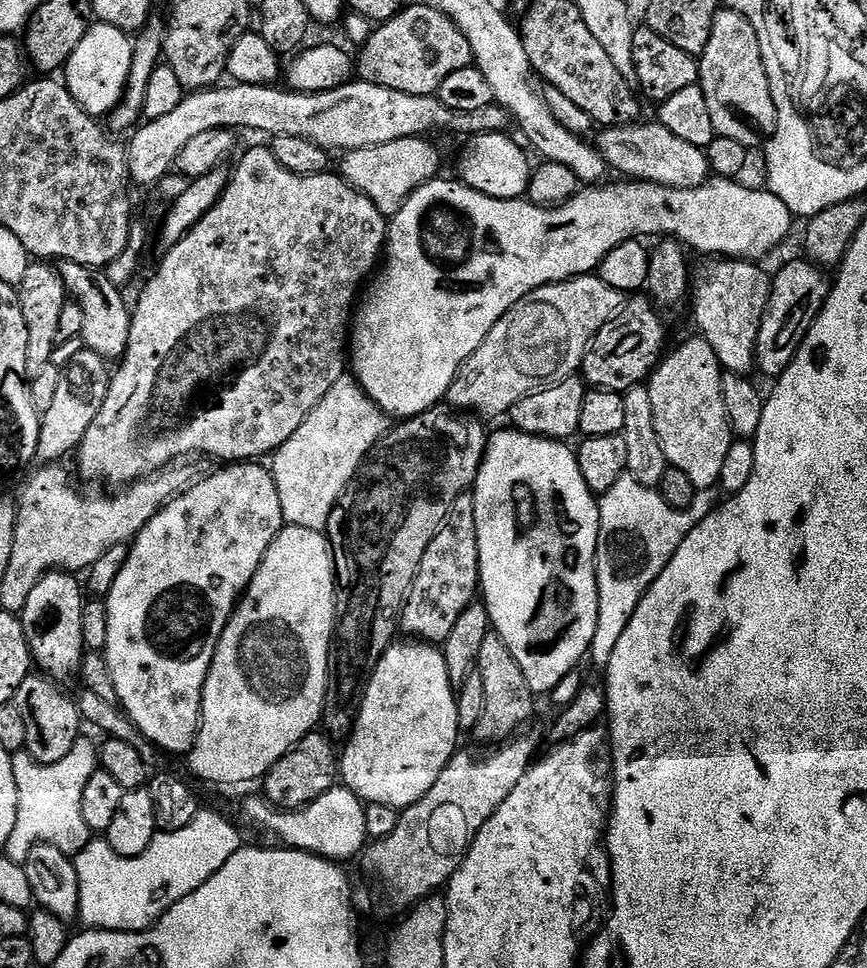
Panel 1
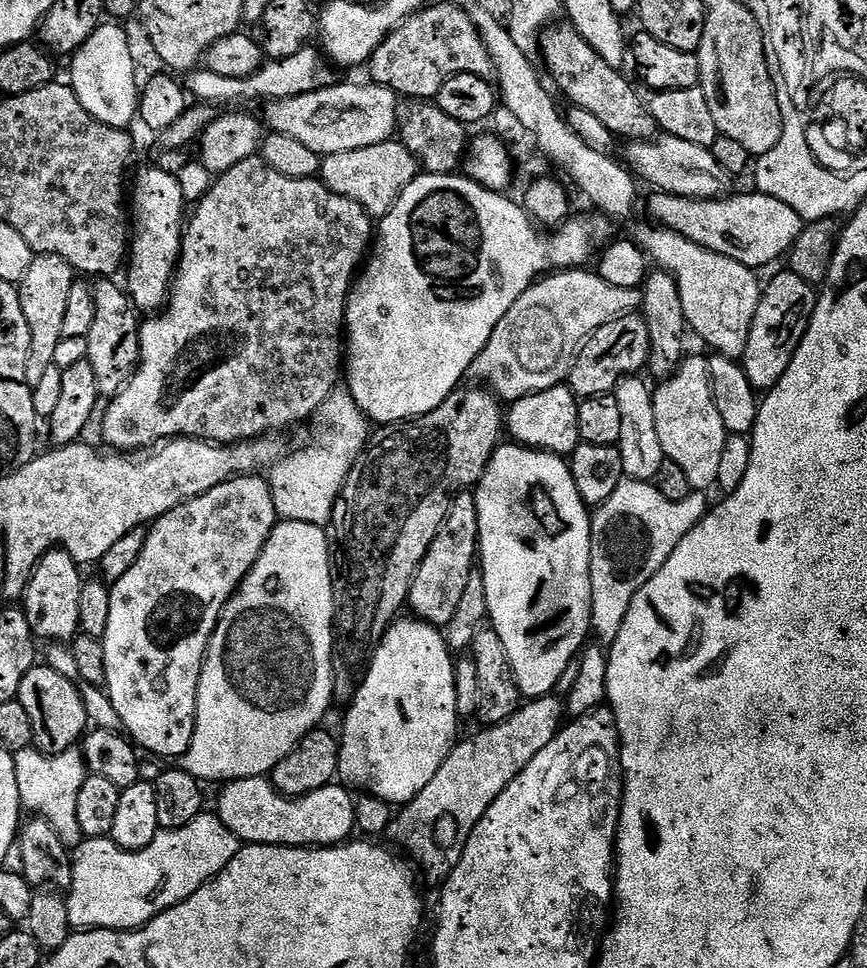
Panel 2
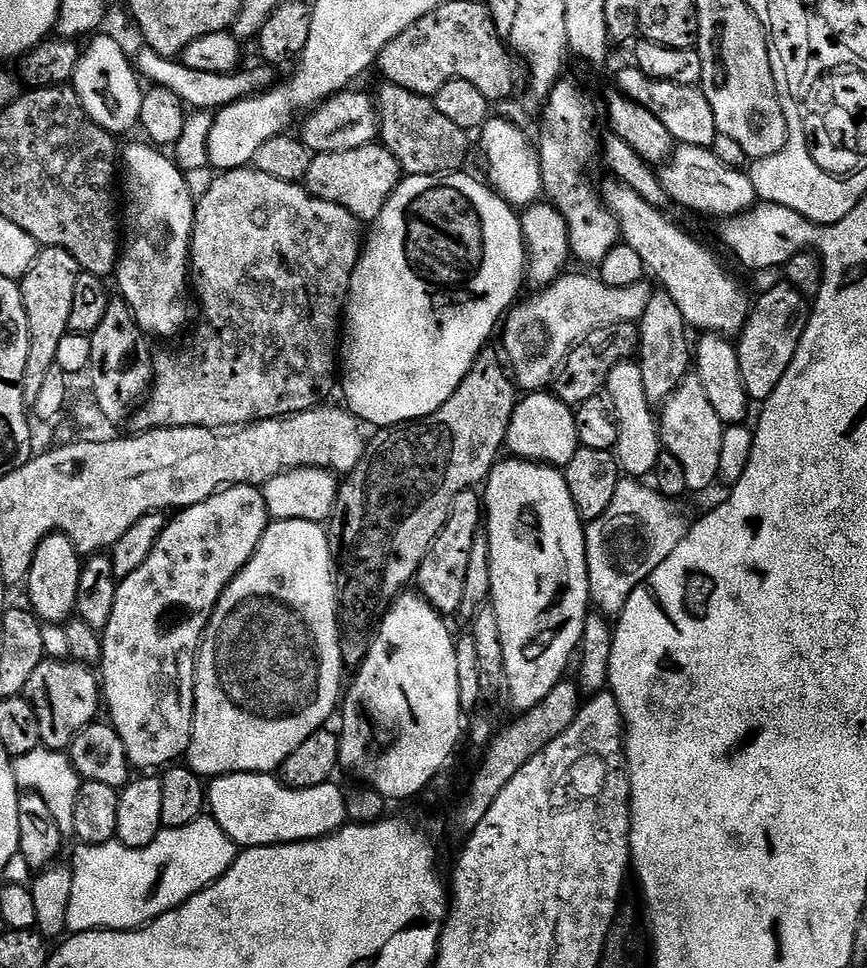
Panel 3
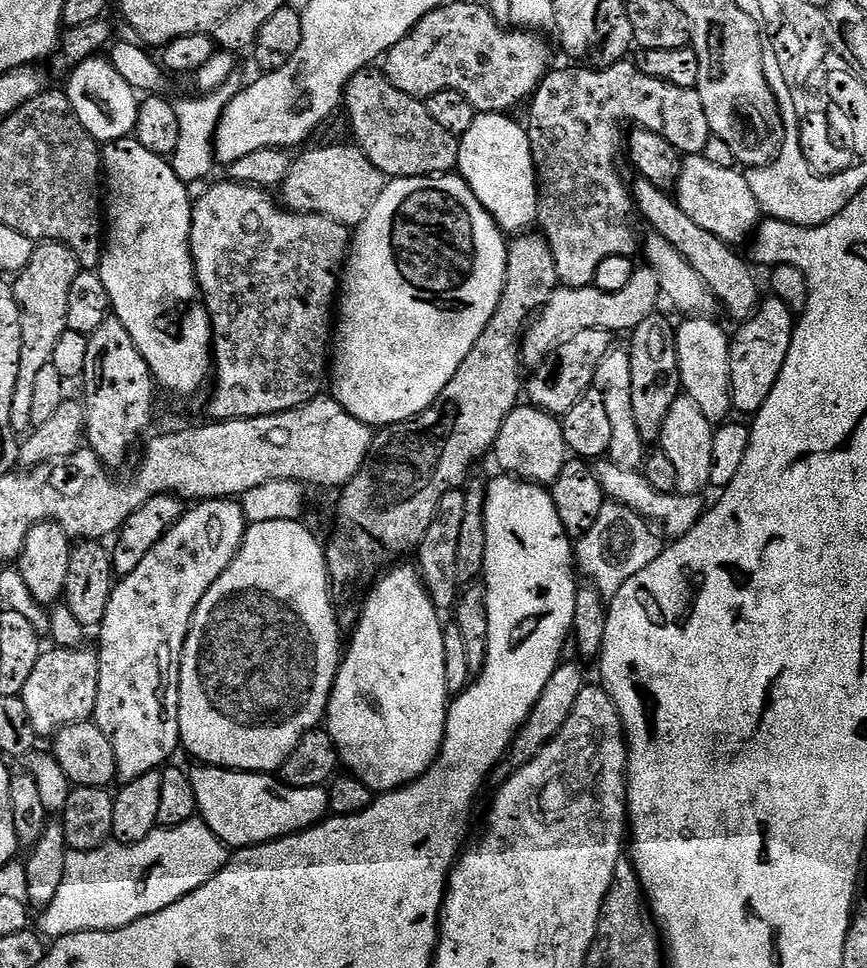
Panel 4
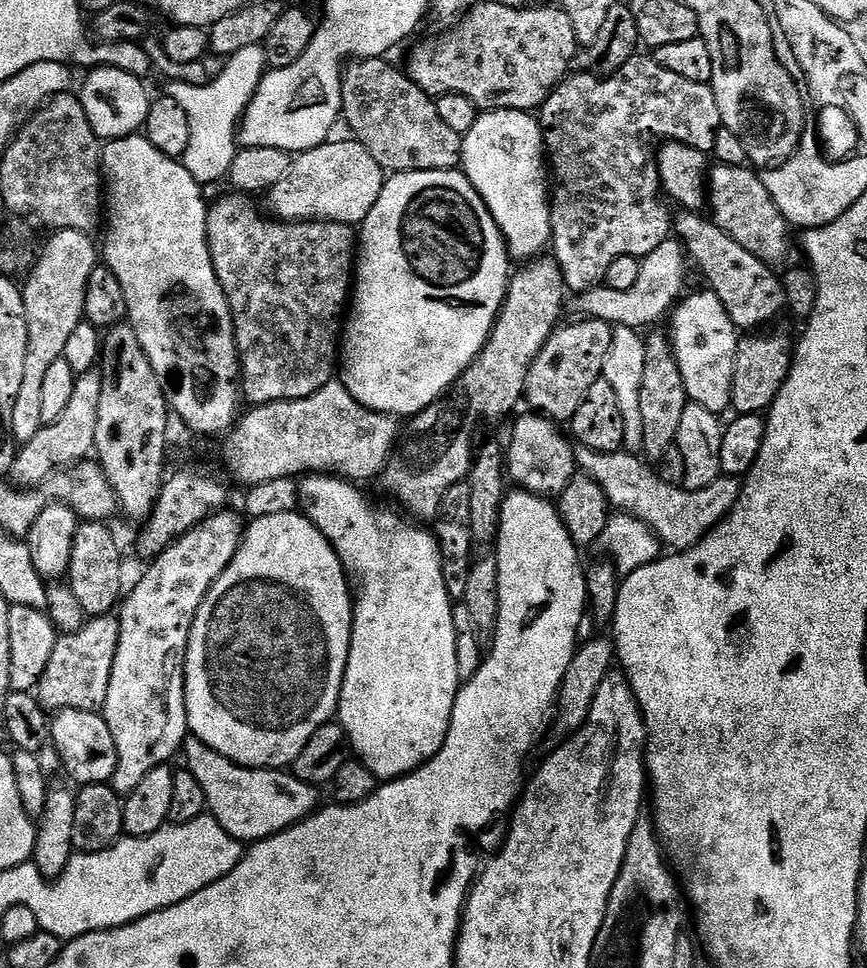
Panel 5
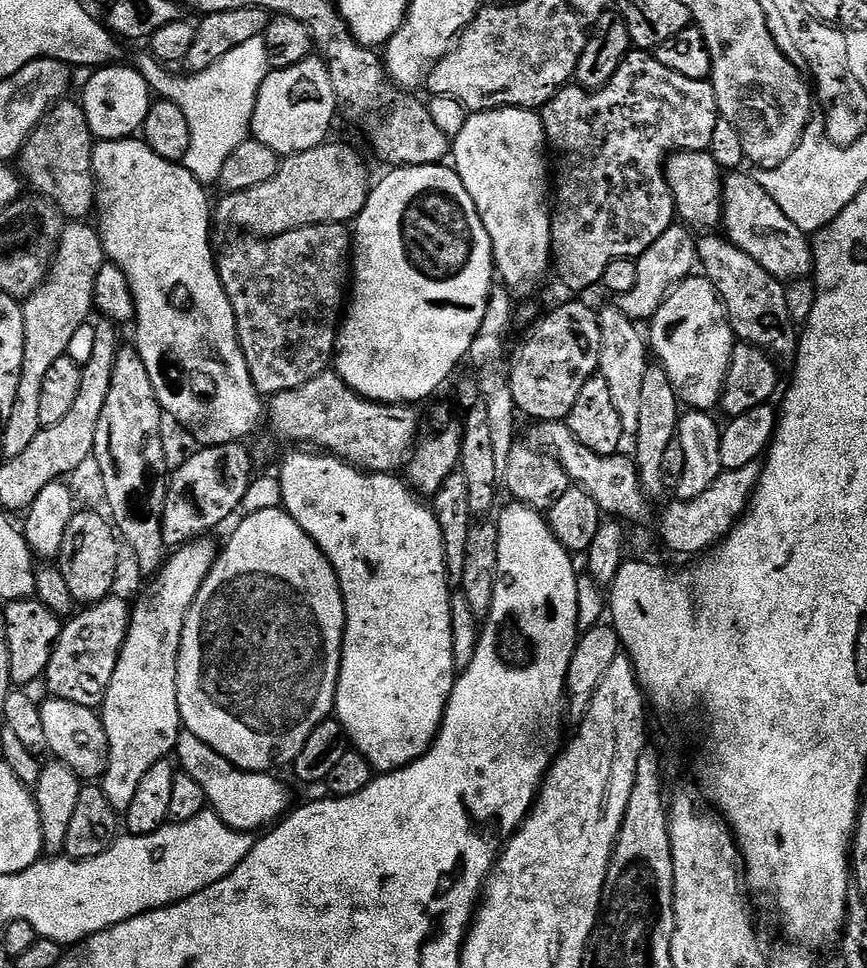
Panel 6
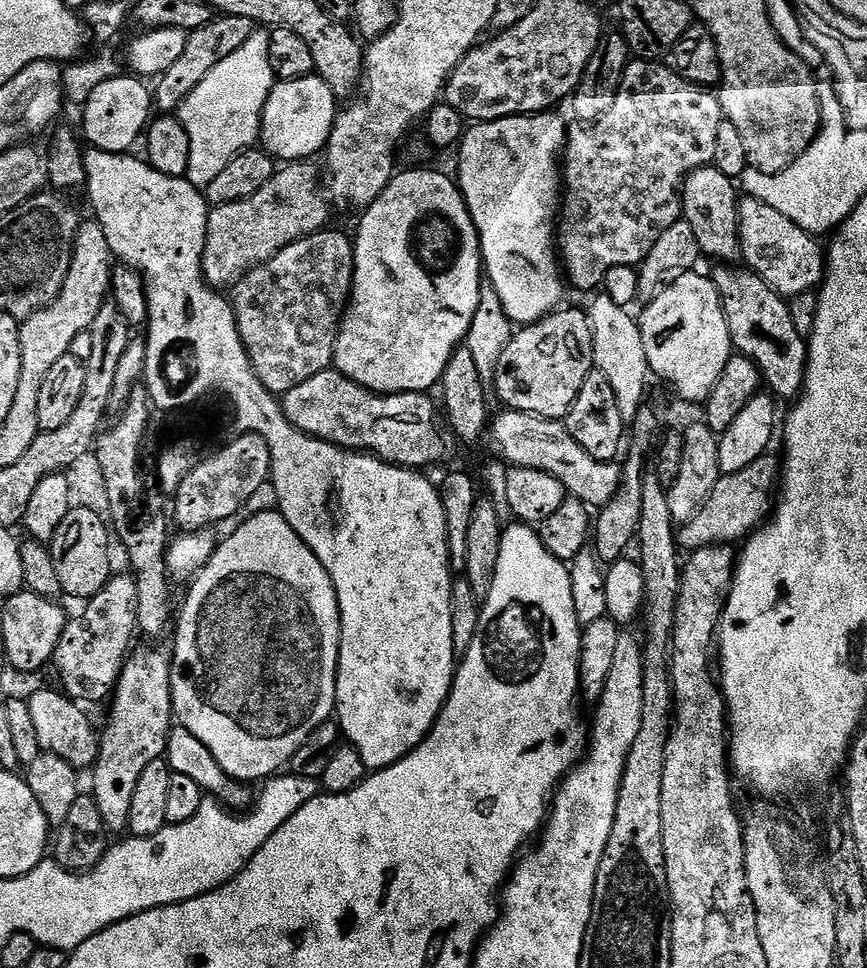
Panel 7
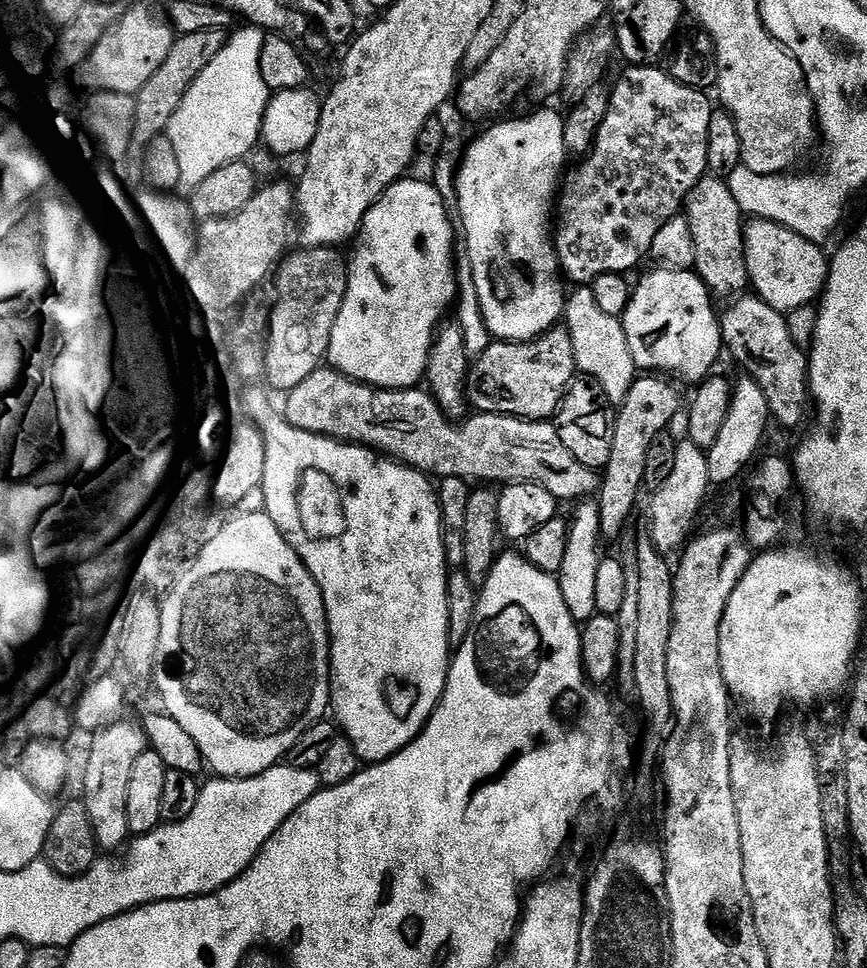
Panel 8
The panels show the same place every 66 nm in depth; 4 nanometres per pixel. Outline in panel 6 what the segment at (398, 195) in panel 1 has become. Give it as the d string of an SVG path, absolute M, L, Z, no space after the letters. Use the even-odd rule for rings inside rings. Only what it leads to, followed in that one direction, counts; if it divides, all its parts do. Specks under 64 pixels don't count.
M325 142L314 150L281 159L280 168L262 186L221 195L214 216L224 224L249 228L256 238L281 236L308 224L342 224L355 221L366 206L370 191L364 164L344 144Z

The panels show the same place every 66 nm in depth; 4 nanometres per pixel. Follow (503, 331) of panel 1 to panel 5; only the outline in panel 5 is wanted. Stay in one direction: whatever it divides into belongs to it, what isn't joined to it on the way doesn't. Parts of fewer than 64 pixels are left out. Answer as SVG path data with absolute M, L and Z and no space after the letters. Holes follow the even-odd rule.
M669 238L660 241L660 244L650 255L640 260L640 273L638 274L638 282L634 282L634 286L630 286L630 290L614 290L607 286L597 286L588 292L579 293L575 297L576 308L584 318L593 320L604 320L606 323L619 326L622 328L635 328L637 330L647 329L649 326L656 326L660 319L667 317L671 313L674 305L681 299L684 288L684 260L686 264L686 253L684 245L679 239Z

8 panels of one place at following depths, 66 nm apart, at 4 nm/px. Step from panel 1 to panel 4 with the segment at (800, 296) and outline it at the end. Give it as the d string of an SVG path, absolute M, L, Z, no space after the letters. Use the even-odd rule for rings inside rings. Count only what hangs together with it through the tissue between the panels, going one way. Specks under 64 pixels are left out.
M779 298L771 299L765 299L760 307L739 325L740 333L734 336L732 394L735 407L749 414L759 412L767 405L772 388L784 374L784 367L789 360L792 335L796 332L798 323L787 301Z

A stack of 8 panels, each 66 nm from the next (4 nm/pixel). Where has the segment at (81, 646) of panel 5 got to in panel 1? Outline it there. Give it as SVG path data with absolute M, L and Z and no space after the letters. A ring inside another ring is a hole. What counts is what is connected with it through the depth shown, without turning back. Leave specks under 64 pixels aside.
M29 674L26 682L18 686L14 703L18 710L22 710L22 718L26 721L26 751L37 764L62 761L82 736L82 719L77 701L60 688L63 687L57 681L43 674Z

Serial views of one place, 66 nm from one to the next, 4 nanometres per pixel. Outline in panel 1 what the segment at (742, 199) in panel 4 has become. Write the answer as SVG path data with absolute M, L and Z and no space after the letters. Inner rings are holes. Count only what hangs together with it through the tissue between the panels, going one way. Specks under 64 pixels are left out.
M653 122L653 124L644 123L623 124L617 128L601 127L595 133L594 147L599 152L600 157L608 163L609 169L613 173L621 172L624 175L621 177L631 178L636 182L661 184L671 188L697 188L699 184L704 184L709 180L708 153L705 149L698 146L690 146L690 142L682 142L682 138L678 138L678 134L666 130L664 124L659 122Z

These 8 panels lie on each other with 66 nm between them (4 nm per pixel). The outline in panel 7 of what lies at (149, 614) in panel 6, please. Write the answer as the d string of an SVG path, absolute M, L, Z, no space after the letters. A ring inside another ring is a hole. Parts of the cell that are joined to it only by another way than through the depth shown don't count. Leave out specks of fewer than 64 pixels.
M140 648L124 661L124 668L116 682L114 695L111 697L112 717L108 720L108 729L103 729L100 736L100 753L91 769L92 788L90 795L98 802L98 810L102 814L102 822L106 822L109 833L124 832L130 818L130 801L134 799L134 790L138 787L138 778L142 778L142 770L150 766L150 762L161 759L168 751L168 736L174 727L172 710L172 662L167 651L159 652L156 648Z

